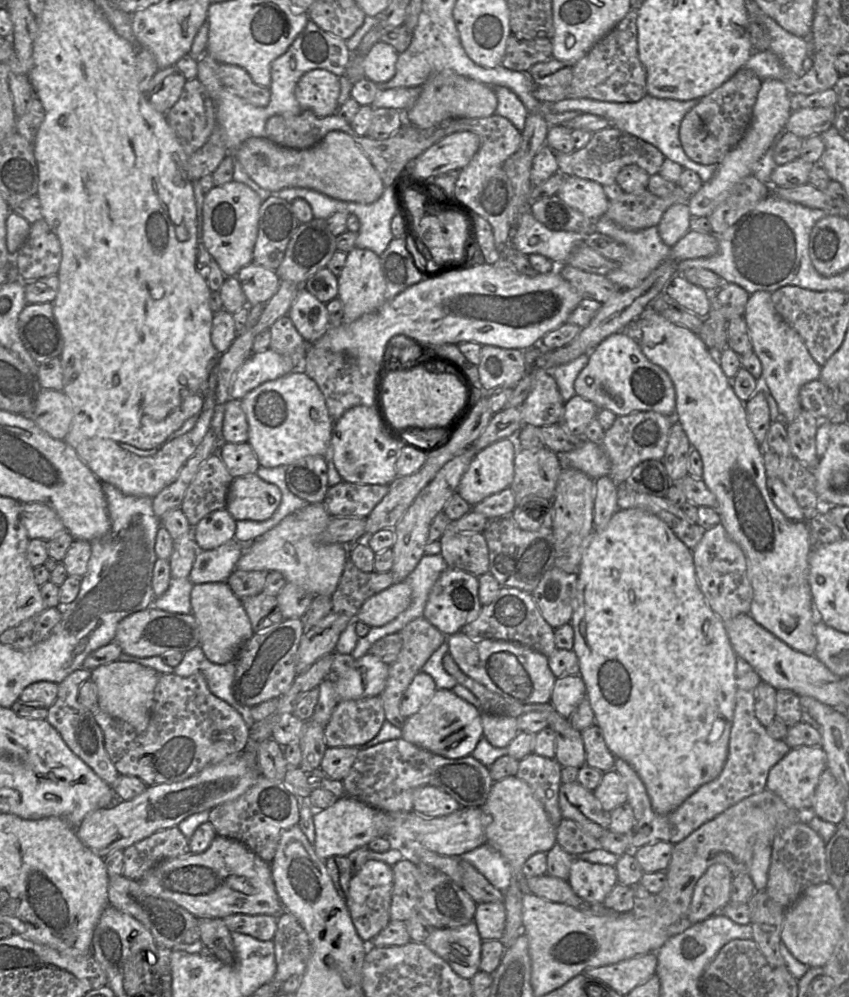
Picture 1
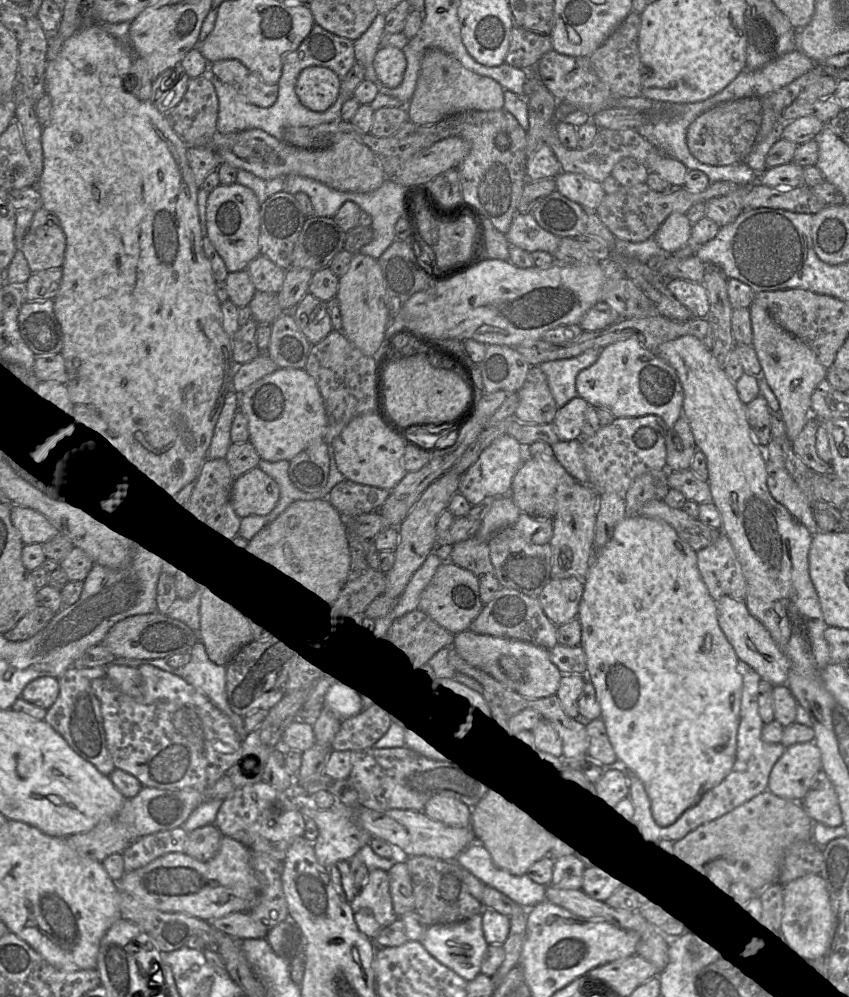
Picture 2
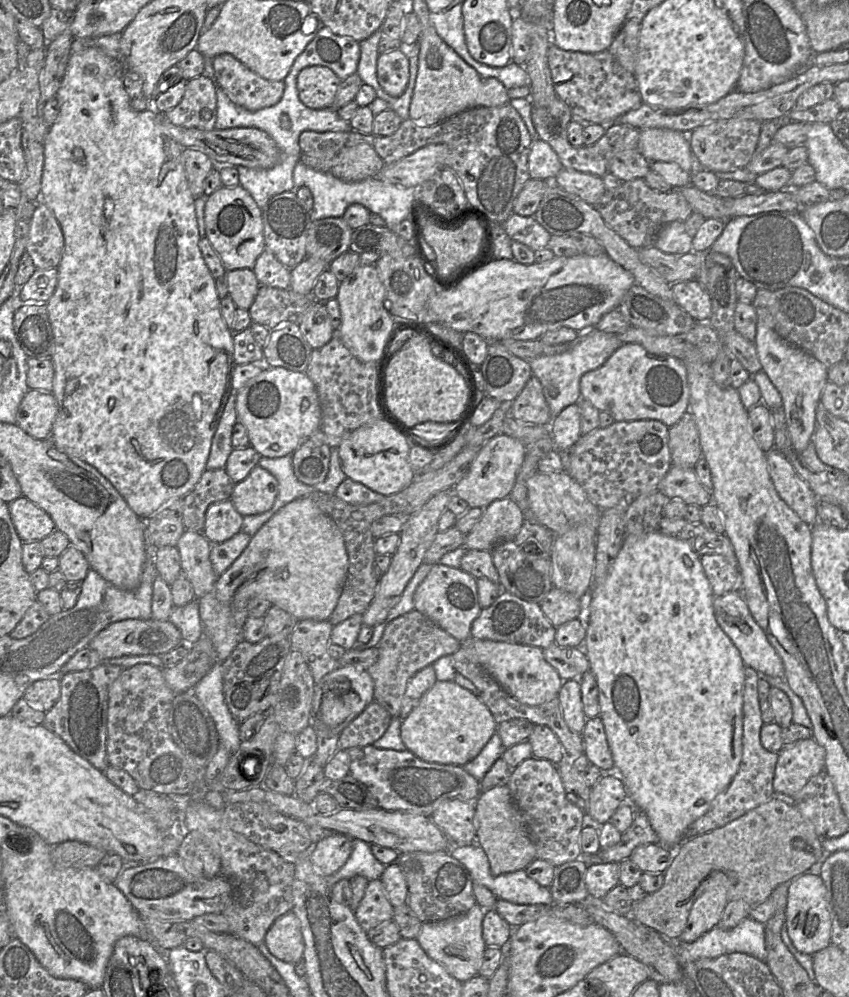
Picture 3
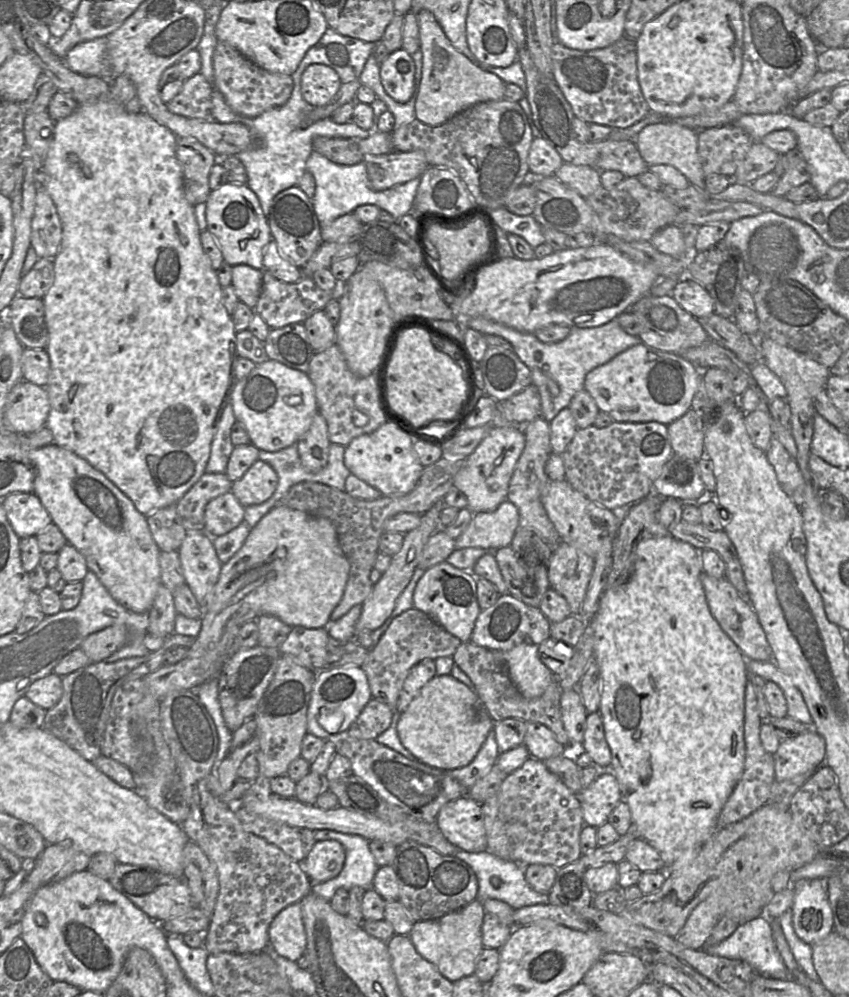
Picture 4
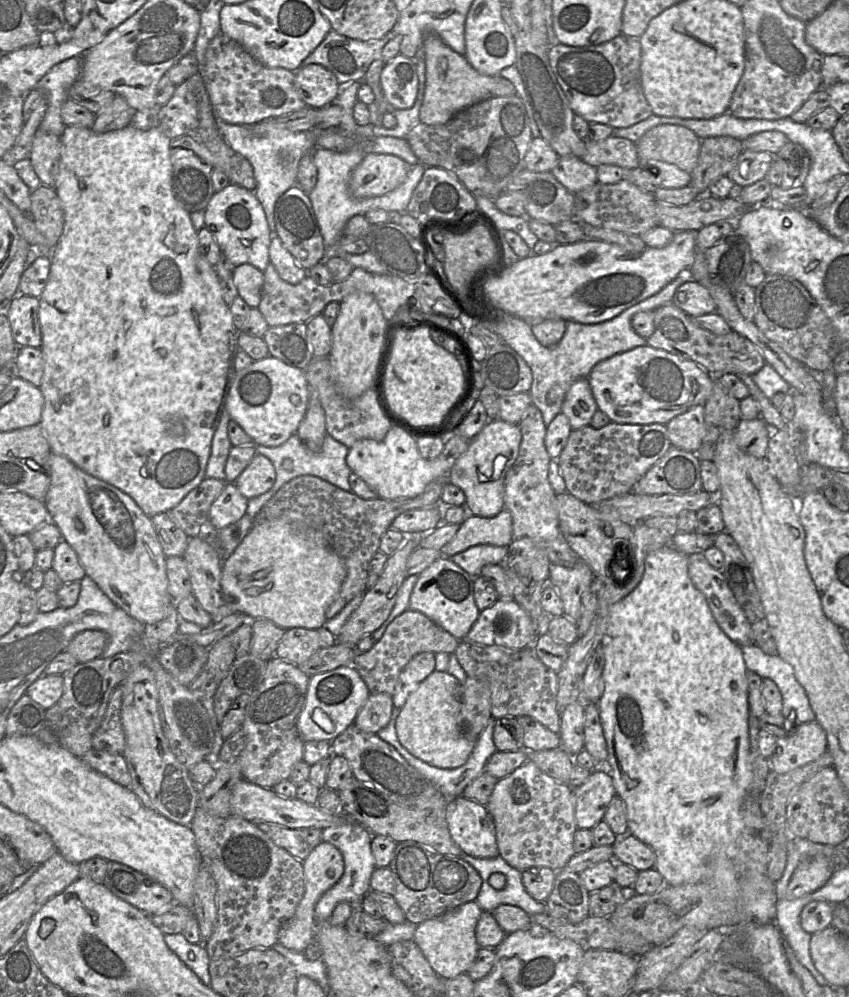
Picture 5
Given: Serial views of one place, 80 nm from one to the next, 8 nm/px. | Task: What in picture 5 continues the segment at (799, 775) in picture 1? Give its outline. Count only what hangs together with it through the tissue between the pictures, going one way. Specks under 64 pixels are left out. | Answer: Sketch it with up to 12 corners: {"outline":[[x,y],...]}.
{"outline":[[818,722],[777,738],[771,770],[787,773],[828,751]]}

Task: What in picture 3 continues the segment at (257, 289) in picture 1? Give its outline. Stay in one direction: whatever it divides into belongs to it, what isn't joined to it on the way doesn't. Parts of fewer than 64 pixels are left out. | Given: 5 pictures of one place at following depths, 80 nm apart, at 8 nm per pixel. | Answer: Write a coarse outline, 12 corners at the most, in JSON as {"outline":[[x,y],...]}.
{"outline":[[266,249],[253,268],[260,285],[290,288],[291,270]]}

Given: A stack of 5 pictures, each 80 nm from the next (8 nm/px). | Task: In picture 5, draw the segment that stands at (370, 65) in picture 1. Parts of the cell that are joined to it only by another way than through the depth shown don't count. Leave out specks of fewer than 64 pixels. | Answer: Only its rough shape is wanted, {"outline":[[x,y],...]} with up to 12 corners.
{"outline":[[398,54],[380,80],[393,108],[409,109],[418,92],[414,59]]}

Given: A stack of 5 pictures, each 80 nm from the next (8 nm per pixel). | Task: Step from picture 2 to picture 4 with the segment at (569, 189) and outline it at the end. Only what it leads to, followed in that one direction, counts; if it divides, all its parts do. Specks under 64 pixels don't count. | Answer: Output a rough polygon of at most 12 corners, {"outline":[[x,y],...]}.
{"outline":[[563,162],[554,176],[585,199],[602,186],[596,167]]}

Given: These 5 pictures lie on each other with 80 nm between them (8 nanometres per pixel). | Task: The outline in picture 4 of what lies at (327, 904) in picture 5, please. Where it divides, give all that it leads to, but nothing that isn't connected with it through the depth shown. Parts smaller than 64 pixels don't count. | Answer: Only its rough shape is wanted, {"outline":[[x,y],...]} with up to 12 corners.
{"outline":[[315,830],[316,842],[336,840],[346,853],[340,874],[313,884],[331,901],[340,888],[372,888],[379,868],[359,835]]}

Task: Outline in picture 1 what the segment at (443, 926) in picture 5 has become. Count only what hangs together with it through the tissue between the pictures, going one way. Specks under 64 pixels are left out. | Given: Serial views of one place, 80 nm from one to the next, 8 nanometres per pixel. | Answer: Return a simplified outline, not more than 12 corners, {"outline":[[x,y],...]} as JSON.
{"outline":[[472,921],[434,928],[424,944],[458,976],[480,970]]}

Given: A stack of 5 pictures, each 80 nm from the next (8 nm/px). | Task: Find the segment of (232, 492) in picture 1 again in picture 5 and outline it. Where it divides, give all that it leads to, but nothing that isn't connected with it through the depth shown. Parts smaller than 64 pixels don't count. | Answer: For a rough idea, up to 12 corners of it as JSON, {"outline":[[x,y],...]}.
{"outline":[[256,453],[234,483],[251,499],[269,491],[276,470]]}

